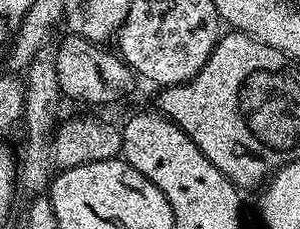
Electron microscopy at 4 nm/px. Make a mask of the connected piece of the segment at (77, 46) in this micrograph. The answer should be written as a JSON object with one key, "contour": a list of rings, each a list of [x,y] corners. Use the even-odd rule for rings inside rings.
{"contour":[[[66,36],[58,46],[56,56],[56,72],[59,76],[61,93],[68,99],[75,98],[78,102],[91,102],[94,106],[106,106],[109,102],[118,102],[121,98],[126,98],[134,90],[135,71],[130,69],[129,64],[117,53],[109,54],[106,48],[99,48],[95,43],[89,42],[87,38],[77,36]]]}

